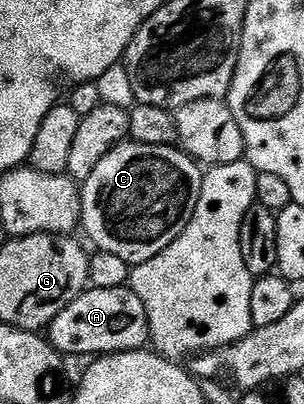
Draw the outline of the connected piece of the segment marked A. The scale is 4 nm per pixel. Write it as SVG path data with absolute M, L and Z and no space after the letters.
M131 286L118 288L92 287L82 292L46 329L51 350L65 357L88 355L99 357L119 351L139 351L150 343L146 305L132 292Z

